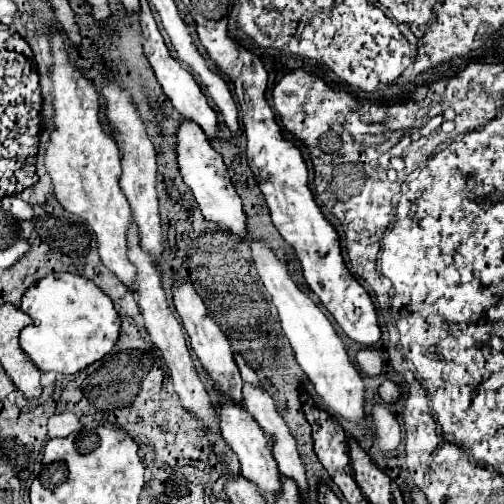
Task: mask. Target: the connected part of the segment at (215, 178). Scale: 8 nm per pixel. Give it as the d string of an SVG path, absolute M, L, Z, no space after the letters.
M184 121L178 127L178 167L184 183L192 189L204 219L224 225L228 231L232 231L240 239L246 239L250 235L246 225L248 215L242 209L242 199L232 185L228 167L224 165L220 153L216 153L216 149L210 145L210 141L204 139L204 133L200 133L200 127L192 125L192 121Z

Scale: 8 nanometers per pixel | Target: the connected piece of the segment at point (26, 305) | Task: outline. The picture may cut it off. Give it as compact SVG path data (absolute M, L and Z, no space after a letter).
M50 273L40 279L36 285L28 287L20 309L32 319L28 327L20 331L20 347L28 355L28 359L42 371L58 371L58 373L76 373L94 361L102 359L114 347L120 331L120 317L110 301L110 297L98 289L90 279L84 279L74 273Z

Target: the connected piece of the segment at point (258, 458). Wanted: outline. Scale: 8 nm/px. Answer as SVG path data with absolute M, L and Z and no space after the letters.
M220 397L220 431L222 431L222 437L224 441L230 445L230 449L234 449L234 453L238 455L240 459L240 465L242 465L242 475L254 483L258 487L258 491L264 493L264 497L272 503L274 497L282 491L282 479L280 479L280 471L276 467L276 461L272 461L272 453L268 449L268 439L264 437L264 431L256 425L256 421L252 421L252 415L242 409L242 407L236 407L234 403L228 403L228 397Z

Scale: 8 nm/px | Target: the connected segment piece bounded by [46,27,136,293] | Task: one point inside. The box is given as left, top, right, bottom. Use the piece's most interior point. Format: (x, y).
(84, 163)

